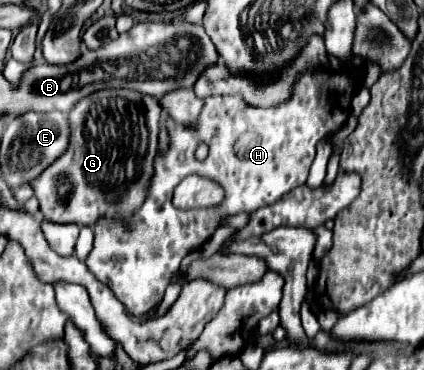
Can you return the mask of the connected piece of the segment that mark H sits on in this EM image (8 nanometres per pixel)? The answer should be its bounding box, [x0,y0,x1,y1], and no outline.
[86,67,360,317]

